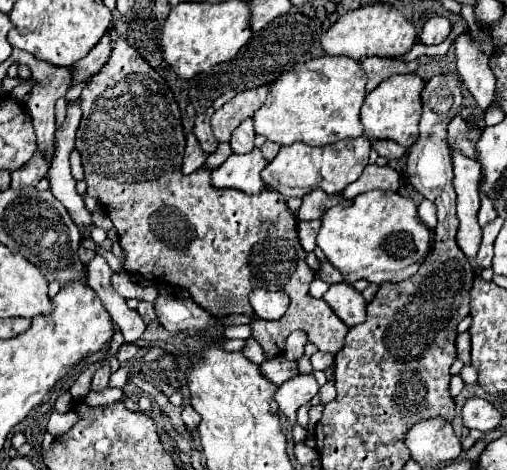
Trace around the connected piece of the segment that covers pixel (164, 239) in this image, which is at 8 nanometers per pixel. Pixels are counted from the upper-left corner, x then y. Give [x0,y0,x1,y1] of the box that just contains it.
[77,31,349,359]

